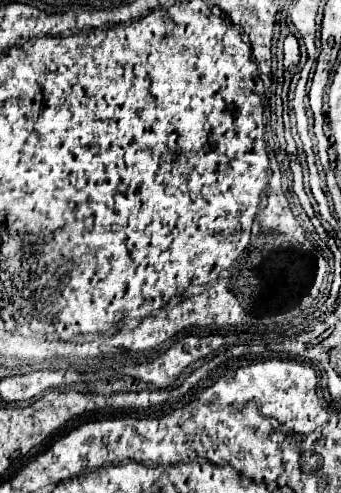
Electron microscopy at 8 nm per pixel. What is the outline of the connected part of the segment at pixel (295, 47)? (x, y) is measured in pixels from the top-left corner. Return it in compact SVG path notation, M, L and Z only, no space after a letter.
M289 34L283 42L283 52L285 52L285 68L297 68L299 66L299 58L301 58L301 50L299 50L299 40Z

